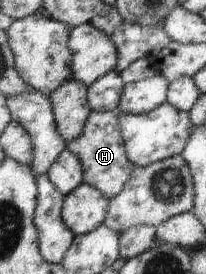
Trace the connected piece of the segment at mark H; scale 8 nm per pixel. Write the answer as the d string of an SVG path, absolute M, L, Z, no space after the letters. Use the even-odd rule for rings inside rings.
M89 111L87 122L83 126L81 136L66 144L66 149L71 151L81 162L83 183L98 188L108 199L118 195L133 172L134 164L127 158L125 144L119 128L119 118L115 111L95 112Z

